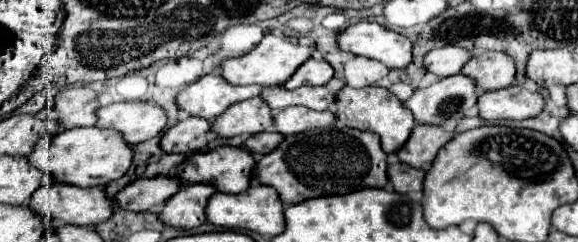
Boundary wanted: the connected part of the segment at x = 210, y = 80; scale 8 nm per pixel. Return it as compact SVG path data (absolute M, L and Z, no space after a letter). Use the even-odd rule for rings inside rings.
M209 73L177 95L177 107L189 115L213 121L233 103L259 97L265 89L263 85L231 85L219 73Z

